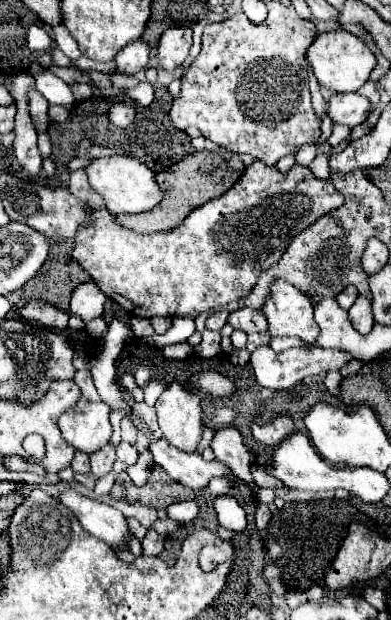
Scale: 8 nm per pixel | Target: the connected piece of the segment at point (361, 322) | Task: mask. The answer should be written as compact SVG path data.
M358 296L356 304L348 310L350 314L350 322L352 326L360 332L360 334L370 334L372 326L374 326L374 318L372 318L372 308L370 308L370 300L366 296Z

